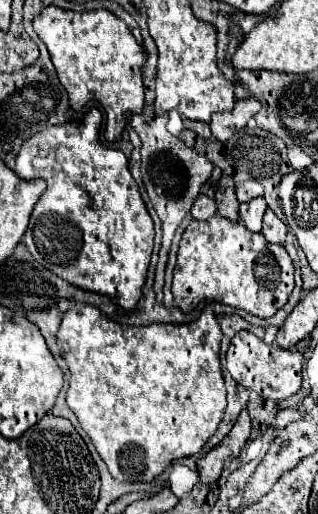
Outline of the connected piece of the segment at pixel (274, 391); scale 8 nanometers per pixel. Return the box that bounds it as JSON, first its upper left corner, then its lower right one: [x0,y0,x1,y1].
[226,330,302,400]

